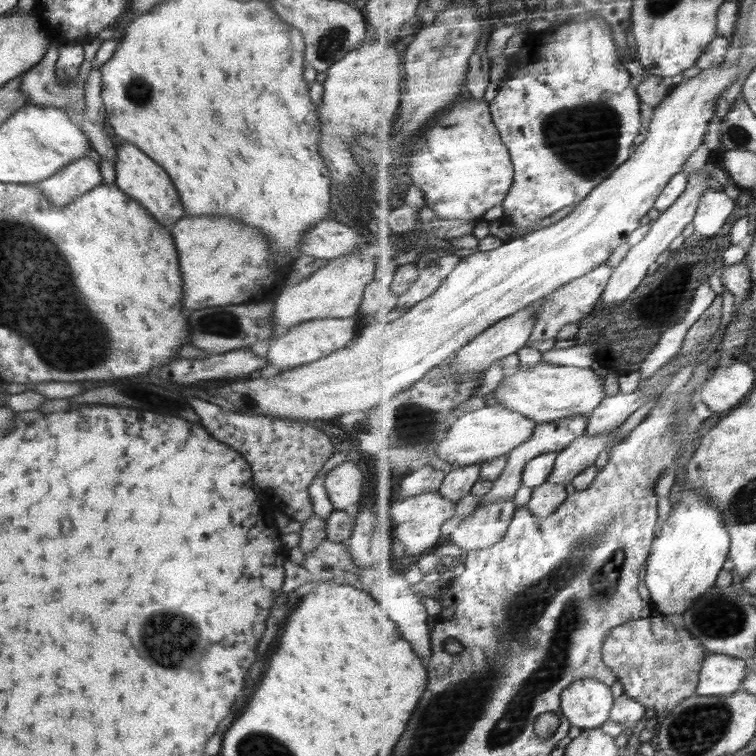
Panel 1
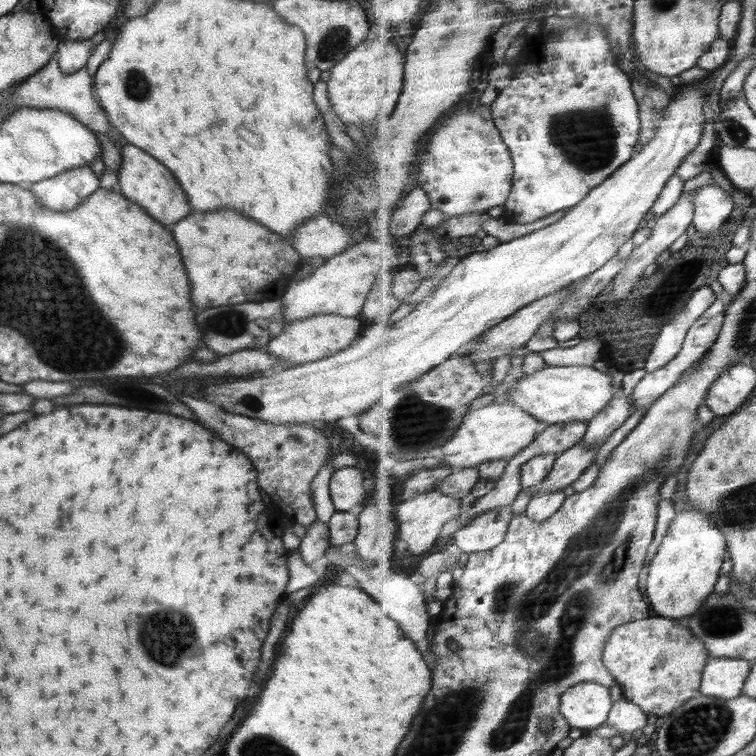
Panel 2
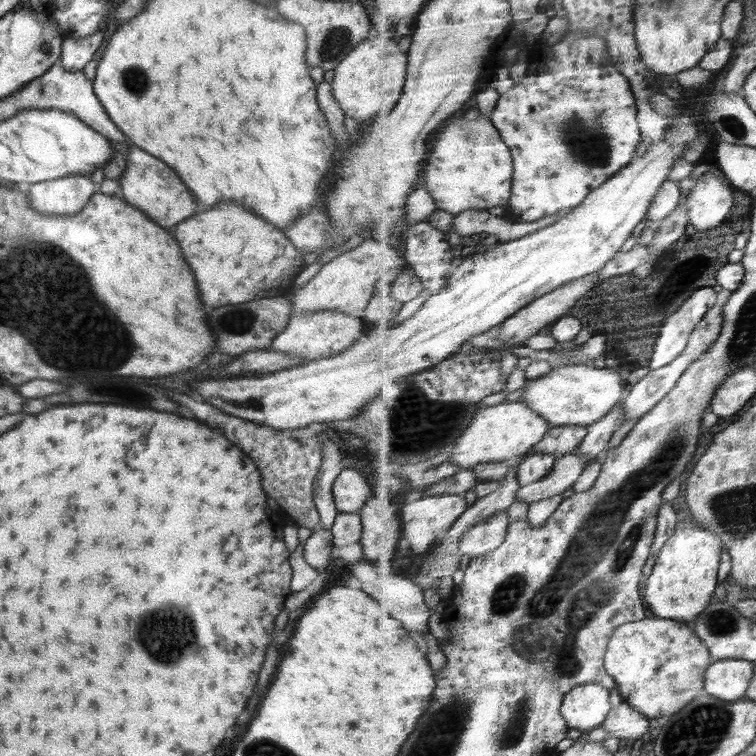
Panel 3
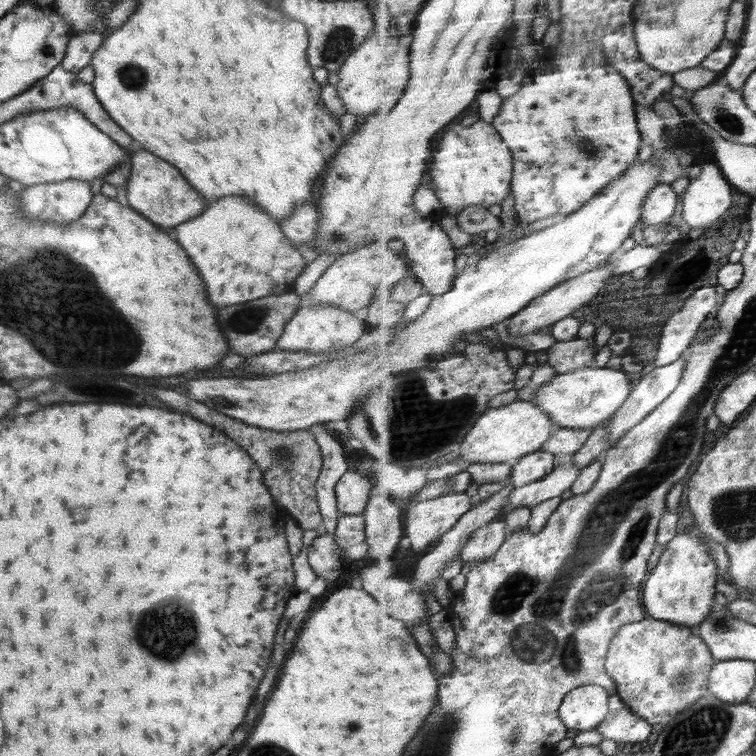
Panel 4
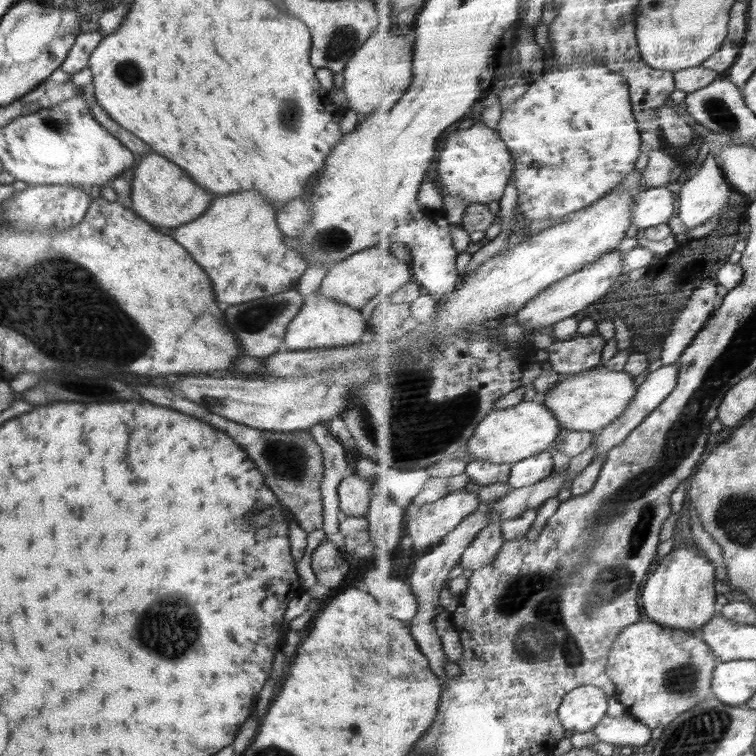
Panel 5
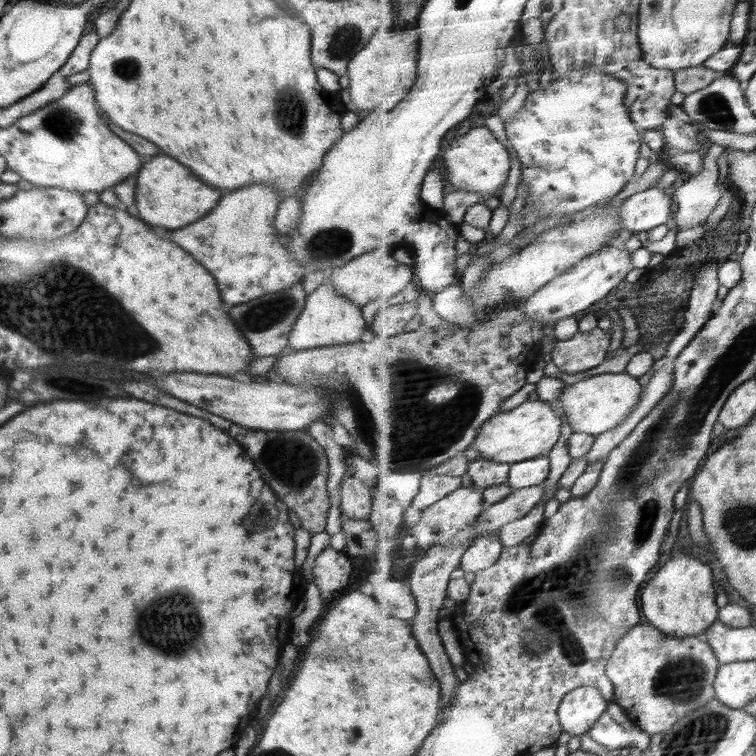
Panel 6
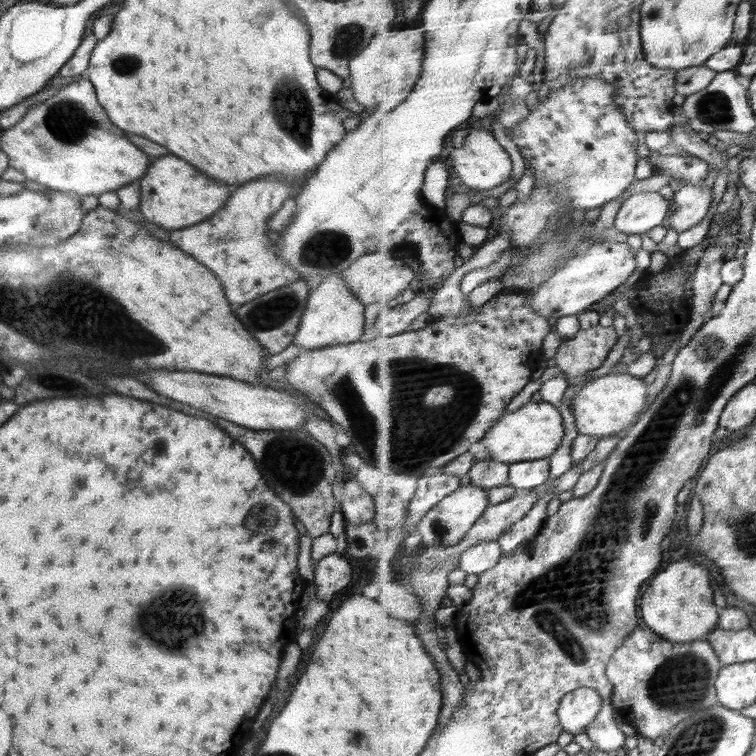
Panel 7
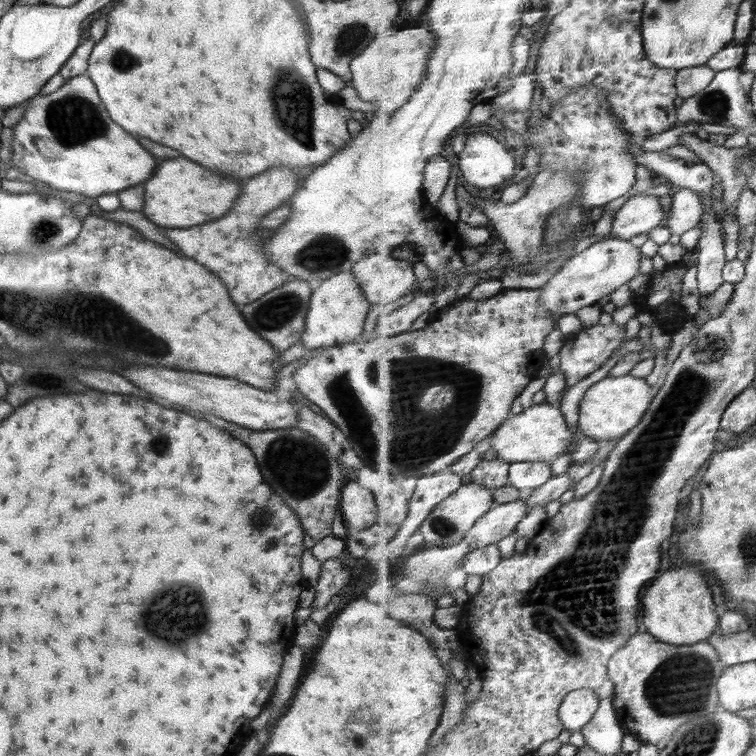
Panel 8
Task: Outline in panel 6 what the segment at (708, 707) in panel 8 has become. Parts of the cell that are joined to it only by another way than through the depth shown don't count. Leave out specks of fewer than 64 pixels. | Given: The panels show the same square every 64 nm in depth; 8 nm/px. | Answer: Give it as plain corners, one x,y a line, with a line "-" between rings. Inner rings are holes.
646,621
622,638
610,660
607,673
616,685
614,701
653,737
672,730
678,720
717,698
715,682
722,664
702,636
676,637

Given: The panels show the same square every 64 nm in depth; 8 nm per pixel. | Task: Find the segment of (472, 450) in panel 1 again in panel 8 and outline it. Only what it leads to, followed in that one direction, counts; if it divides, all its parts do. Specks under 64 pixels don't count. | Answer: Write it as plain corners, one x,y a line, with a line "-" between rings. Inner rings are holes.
549,402
532,405
526,411
518,415
512,415
504,421
504,424
490,437
494,450
497,451
497,458
504,459
509,463
514,462
538,462
551,461
554,462
566,449
572,444
575,430
568,426
568,418
564,416
564,412
560,406

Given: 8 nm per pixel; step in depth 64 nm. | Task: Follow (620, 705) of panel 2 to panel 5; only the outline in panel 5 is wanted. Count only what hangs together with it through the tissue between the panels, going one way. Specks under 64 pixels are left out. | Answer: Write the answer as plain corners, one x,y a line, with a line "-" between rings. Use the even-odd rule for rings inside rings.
626,712
622,717
607,716
594,730
598,741
620,746
644,746
652,740
655,730
640,721
638,717

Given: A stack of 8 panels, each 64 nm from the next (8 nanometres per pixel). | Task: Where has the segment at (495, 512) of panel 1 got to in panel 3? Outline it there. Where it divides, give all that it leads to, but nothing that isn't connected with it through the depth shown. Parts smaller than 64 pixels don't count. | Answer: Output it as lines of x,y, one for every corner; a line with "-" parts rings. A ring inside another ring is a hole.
509,509
498,511
461,536
459,552
471,558
493,553
507,542
512,523

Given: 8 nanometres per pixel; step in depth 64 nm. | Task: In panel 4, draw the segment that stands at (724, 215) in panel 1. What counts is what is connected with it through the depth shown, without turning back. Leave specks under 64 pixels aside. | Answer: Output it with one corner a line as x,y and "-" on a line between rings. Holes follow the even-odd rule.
716,162
702,163
700,176
690,181
683,196
683,220
692,228
710,228
734,206
733,184

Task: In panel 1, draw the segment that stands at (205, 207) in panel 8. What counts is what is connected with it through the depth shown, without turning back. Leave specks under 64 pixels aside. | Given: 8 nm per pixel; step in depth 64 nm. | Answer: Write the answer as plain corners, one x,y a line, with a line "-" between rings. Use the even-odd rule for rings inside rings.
124,142
116,148
116,185
124,194
136,199
164,227
173,225
178,219
186,216
178,192
174,190
168,174
152,162
144,152
140,152
132,143

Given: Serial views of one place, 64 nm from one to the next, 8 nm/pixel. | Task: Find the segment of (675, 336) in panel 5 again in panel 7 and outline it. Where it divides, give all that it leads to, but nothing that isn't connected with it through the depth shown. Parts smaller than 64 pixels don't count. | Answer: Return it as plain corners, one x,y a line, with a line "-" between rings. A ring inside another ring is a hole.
716,237
695,275
691,320
678,342
675,343
679,351
686,348
694,340
694,336
709,322
706,320
706,314
714,308
716,294
722,288
722,284
725,284
721,273
727,260
724,258
724,250
716,246
715,240
717,240

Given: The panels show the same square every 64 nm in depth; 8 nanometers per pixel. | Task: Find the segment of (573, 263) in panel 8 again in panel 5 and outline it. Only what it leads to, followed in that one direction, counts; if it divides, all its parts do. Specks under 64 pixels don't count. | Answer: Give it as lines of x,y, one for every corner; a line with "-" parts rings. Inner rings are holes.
616,250
614,253
605,255
594,265
589,265
584,271
580,270
577,274
548,288
543,294
528,302
525,308
517,314
518,323
527,330
538,332
546,326
555,327
558,322
566,321
578,312
586,310
590,304
594,304
596,300
606,296
610,292
610,288
618,282
618,278
624,274
623,258
625,258
624,254
620,250

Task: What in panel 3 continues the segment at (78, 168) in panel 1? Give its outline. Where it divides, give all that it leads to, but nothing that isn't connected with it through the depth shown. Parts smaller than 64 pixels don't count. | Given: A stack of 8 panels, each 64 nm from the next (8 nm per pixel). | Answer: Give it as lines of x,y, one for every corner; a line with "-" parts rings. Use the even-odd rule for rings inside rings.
66,175
53,181
37,182
27,191
30,205
56,217
72,216
86,205
96,192
90,175

